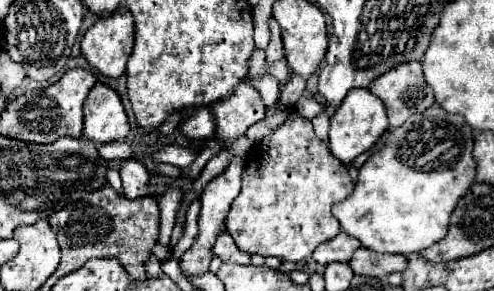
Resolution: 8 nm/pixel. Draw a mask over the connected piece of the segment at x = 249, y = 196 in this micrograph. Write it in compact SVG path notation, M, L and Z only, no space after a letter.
M291 113L279 129L275 129L267 139L263 139L249 151L247 167L243 173L243 187L239 199L235 199L231 205L225 225L241 251L257 253L263 257L273 255L283 261L297 263L311 257L317 245L333 239L341 231L337 219L333 219L331 207L333 203L347 199L353 193L353 187L355 185L345 165L335 159L331 151L327 151L327 147L319 141L311 121L299 117L297 113Z

